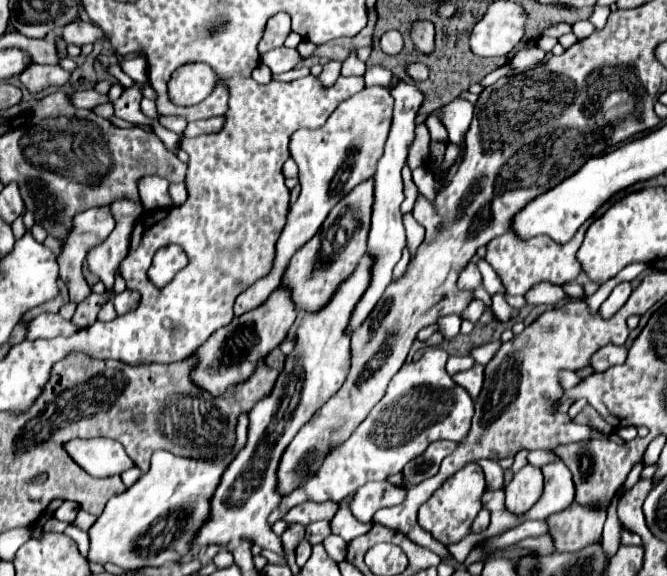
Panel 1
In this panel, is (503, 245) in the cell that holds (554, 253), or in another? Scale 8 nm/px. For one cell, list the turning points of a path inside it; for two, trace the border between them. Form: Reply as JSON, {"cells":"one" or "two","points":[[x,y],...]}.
{"cells":"one","points":[[508,240]]}

